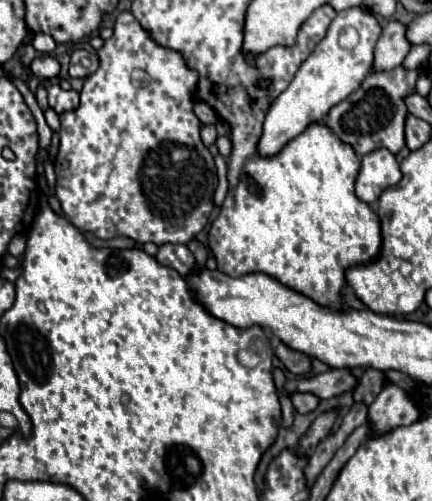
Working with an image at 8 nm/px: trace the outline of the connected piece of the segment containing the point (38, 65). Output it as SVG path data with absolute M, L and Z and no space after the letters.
M39 56L33 60L31 70L39 80L51 80L59 76L59 62L53 56Z

